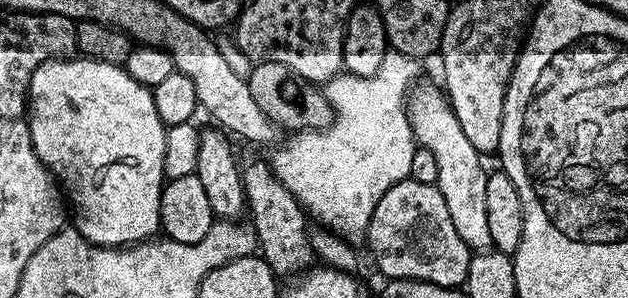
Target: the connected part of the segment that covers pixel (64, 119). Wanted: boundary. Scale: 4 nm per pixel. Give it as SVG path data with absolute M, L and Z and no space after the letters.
M72 58L69 60L47 60L31 75L31 85L27 91L29 97L29 127L31 130L31 145L37 154L37 158L47 168L47 171L55 177L69 201L69 208L75 211L73 226L90 244L96 244L99 248L118 248L130 246L145 240L152 239L160 231L159 211L161 210L161 194L165 177L163 175L163 163L165 162L165 134L167 128L161 122L155 105L155 94L152 89L146 88L137 78L129 78L126 67L101 62L100 60L88 60L86 58Z

